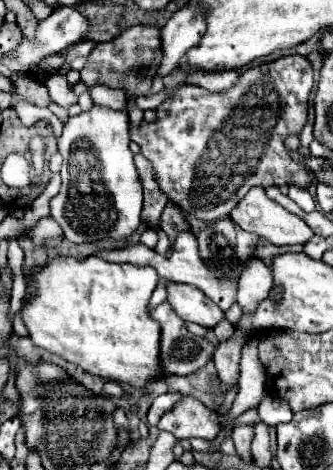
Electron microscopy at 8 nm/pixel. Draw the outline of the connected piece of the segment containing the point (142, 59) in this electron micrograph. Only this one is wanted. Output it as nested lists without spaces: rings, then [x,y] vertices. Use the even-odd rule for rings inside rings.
[[[132,26],[122,30],[114,40],[102,42],[92,50],[82,70],[82,84],[94,88],[96,84],[106,88],[118,88],[132,96],[148,96],[154,78],[154,62],[158,62],[158,28]]]

